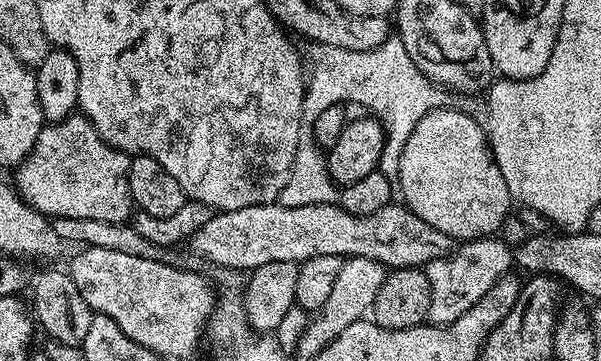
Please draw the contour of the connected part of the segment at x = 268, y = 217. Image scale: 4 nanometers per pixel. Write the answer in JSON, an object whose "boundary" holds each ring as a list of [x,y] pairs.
{"boundary":[[[278,201],[236,208],[235,211],[217,211],[189,240],[192,251],[223,267],[252,271],[264,263],[291,262],[301,264],[317,255],[335,255],[342,259],[351,257],[371,259],[387,269],[420,268],[435,259],[445,258],[456,248],[456,240],[415,216],[407,206],[391,203],[372,215],[355,216],[338,204],[319,204],[289,208]]]}

